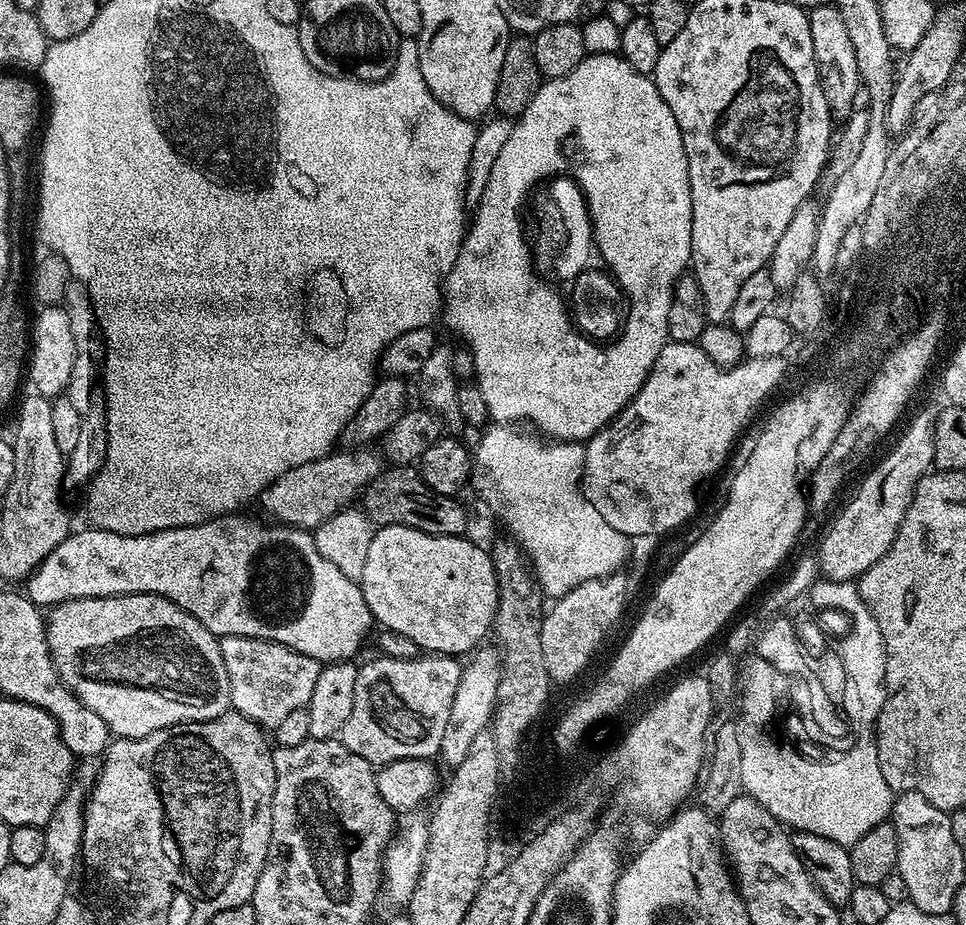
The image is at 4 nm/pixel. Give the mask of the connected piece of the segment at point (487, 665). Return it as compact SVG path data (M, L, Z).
M499 651L479 652L471 657L473 660L461 671L458 694L454 694L454 706L450 706L450 718L446 722L446 734L442 734L442 746L438 756L439 759L444 759L452 770L460 765L466 754L470 754L470 746L474 746L474 738L478 738L478 734L485 732L491 725L496 711L502 656Z

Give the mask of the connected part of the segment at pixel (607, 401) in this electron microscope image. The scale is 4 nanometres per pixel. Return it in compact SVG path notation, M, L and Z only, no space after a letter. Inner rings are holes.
M585 55L584 60L570 74L566 74L557 80L544 80L540 85L538 94L534 94L534 102L526 106L526 110L513 123L510 139L506 146L502 146L498 159L494 161L494 171L490 174L490 182L486 182L486 192L482 194L480 203L475 205L470 223L467 225L464 241L460 243L460 253L454 262L454 266L444 277L442 289L442 320L448 323L452 332L457 332L464 339L463 347L471 352L474 358L476 374L475 383L480 383L480 396L488 407L491 419L496 422L520 422L516 420L529 420L536 428L541 428L545 437L556 442L587 442L591 440L595 432L599 432L625 406L638 394L638 390L646 382L648 371L654 366L658 354L662 354L665 344L669 343L668 319L670 318L670 302L672 291L676 285L676 279L685 275L692 259L692 195L690 194L690 178L688 177L688 163L686 162L686 150L682 146L682 134L678 130L678 122L674 122L674 114L670 114L670 106L662 102L662 94L658 94L656 82L652 76L644 76L634 66L624 61L623 56L590 56ZM560 148L584 148L584 160L576 160L572 164L572 176L576 184L566 177L560 176L557 180L551 180L559 172L568 168L568 160ZM581 196L584 199L584 208L588 211L589 224L582 228L586 238L594 238L598 242L598 250L603 250L606 257L606 266L609 272L615 272L624 288L632 295L632 320L628 324L619 344L609 346L606 350L591 348L587 342L580 340L577 331L567 324L564 311L562 311L561 296L556 292L551 283L540 277L542 271L542 241L547 242L553 232L547 227L540 228L540 240L532 236L528 227L532 220L528 217L528 211L532 203L537 200L542 207L548 208L552 200L576 200Z

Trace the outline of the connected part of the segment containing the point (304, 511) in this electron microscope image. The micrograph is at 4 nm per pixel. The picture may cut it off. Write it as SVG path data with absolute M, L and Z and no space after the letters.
M336 450L314 462L306 462L306 466L298 466L275 480L269 488L265 488L258 497L261 504L269 512L273 521L294 528L314 530L322 522L349 507L352 500L361 495L368 483L380 475L382 465L372 450Z

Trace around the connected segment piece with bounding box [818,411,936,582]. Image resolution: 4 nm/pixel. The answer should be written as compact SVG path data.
M920 412L908 424L900 441L884 456L884 461L865 478L852 501L836 516L820 544L818 572L823 579L852 582L860 577L878 558L890 550L900 529L902 518L916 493L918 482L933 467L934 430L933 413Z

